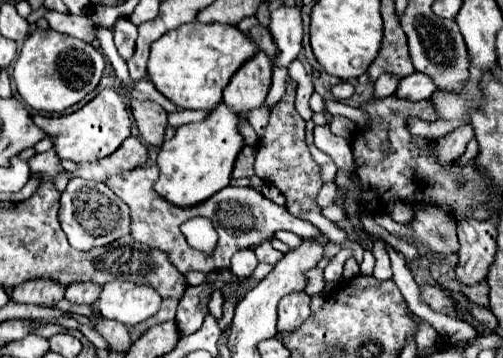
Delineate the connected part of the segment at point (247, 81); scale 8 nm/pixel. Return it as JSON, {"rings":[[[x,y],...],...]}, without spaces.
{"rings":[[[259,51],[255,57],[245,61],[229,85],[223,89],[223,101],[237,113],[247,113],[261,107],[271,85],[271,63],[267,53]]]}

